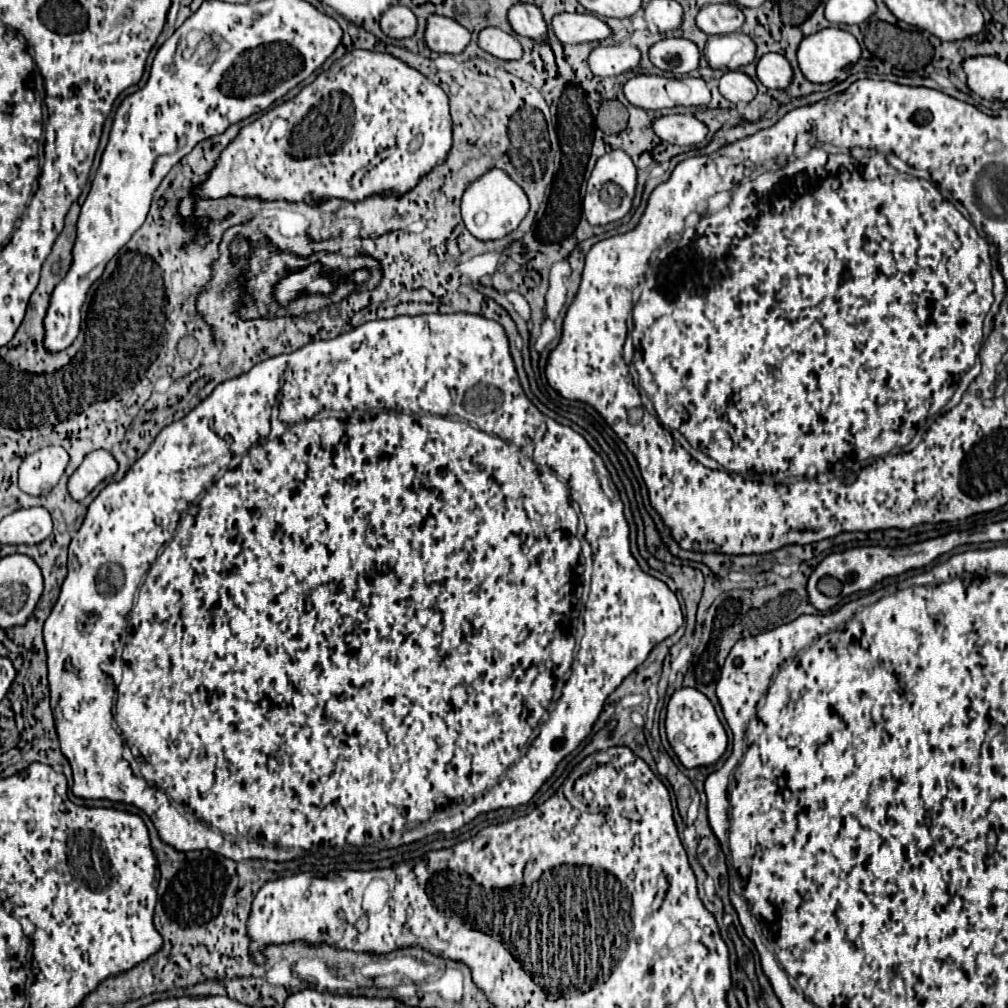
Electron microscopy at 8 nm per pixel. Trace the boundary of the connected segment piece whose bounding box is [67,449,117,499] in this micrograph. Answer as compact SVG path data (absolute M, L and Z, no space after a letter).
M105 449L91 451L91 455L87 455L83 463L75 469L75 473L69 477L67 487L71 497L83 499L89 491L93 491L103 479L107 479L115 471L117 471L117 461L109 451Z

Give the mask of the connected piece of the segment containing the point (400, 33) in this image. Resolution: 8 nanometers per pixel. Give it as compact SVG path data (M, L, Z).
M393 5L381 17L381 31L393 39L411 37L417 29L417 19L409 7Z

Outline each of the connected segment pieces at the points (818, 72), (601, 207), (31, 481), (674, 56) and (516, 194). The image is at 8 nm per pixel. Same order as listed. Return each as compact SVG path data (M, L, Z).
M827 27L805 37L797 49L799 69L813 83L837 79L841 69L857 63L859 55L857 39L839 27Z
M609 151L597 159L595 169L587 180L587 188L583 199L582 213L591 225L607 225L625 217L631 207L637 185L637 169L631 157L625 151Z
M43 447L25 457L19 467L19 487L29 495L47 495L61 479L69 455L63 447Z
M663 37L649 49L649 59L661 71L687 75L699 65L699 49L693 41L683 37Z
M491 167L479 179L471 181L461 199L461 215L463 215L465 227L471 231L471 235L475 235L477 239L483 239L483 241L501 239L507 233L511 233L523 221L527 211L529 211L527 195L499 167Z

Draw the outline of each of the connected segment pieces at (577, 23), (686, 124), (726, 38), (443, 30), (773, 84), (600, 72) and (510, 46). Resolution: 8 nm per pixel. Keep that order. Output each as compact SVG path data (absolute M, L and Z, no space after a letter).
M557 13L551 27L561 43L601 41L611 35L609 25L591 13Z
M693 113L655 117L653 131L663 141L675 145L697 145L707 135L707 127L701 121L697 121Z
M733 31L731 35L711 35L705 43L703 55L713 69L739 69L755 61L755 43L741 31Z
M429 15L425 27L425 43L437 53L461 53L471 41L471 33L455 19L443 15Z
M765 53L757 61L757 77L769 89L785 89L791 83L793 71L789 61L779 53Z
M629 43L597 45L589 55L589 67L597 77L621 75L639 65L639 49Z
M485 27L479 31L479 47L499 59L519 59L521 57L521 45L519 41L497 29L497 27Z

